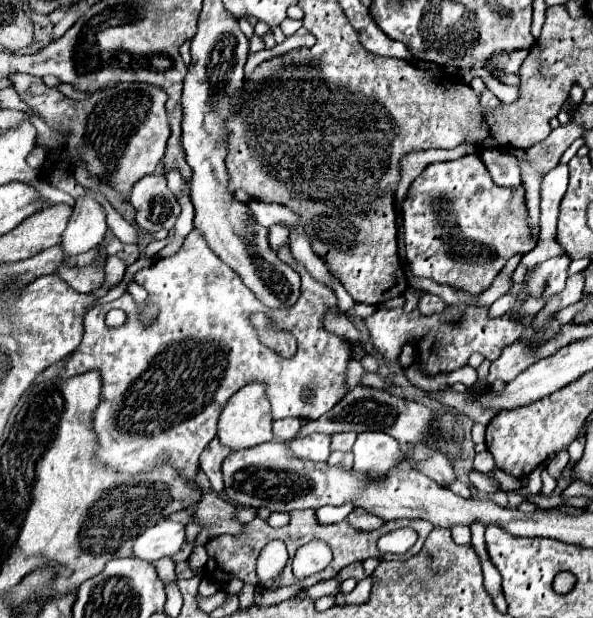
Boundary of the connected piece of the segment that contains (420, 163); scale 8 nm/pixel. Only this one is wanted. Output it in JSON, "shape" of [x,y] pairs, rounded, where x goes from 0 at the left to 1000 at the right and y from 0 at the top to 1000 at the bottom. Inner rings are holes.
{"shape":[[[779,230],[776,236],[762,239],[762,243],[718,243],[718,246],[695,246],[681,256],[678,262],[678,288],[668,307],[668,327],[675,333],[685,320],[688,304],[695,298],[695,291],[702,285],[708,285],[708,275],[718,272],[728,262],[742,262],[742,259],[769,259],[776,252],[806,246],[809,239],[803,233],[793,230]]]}

